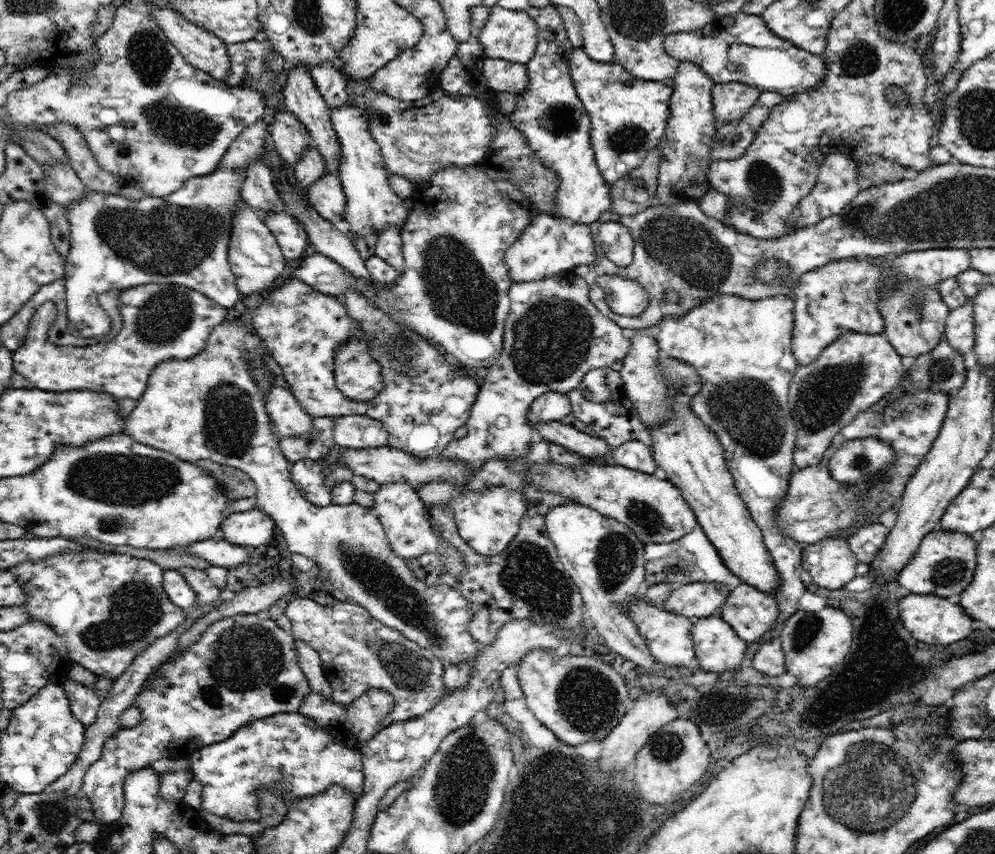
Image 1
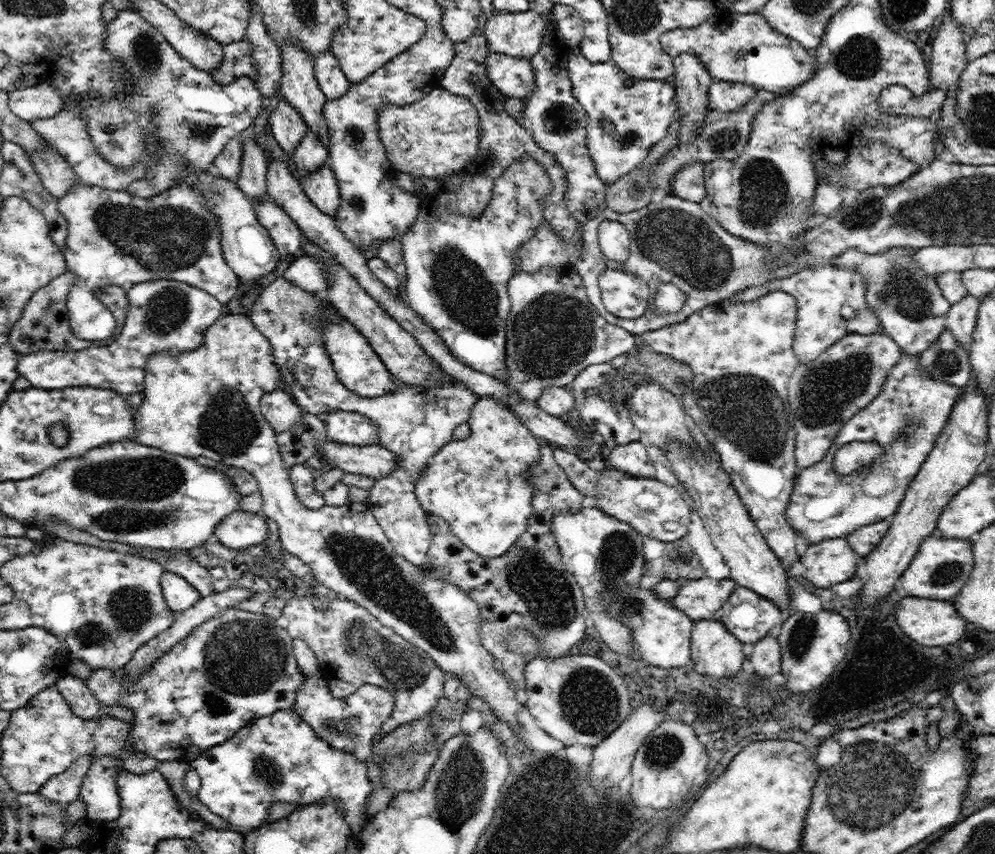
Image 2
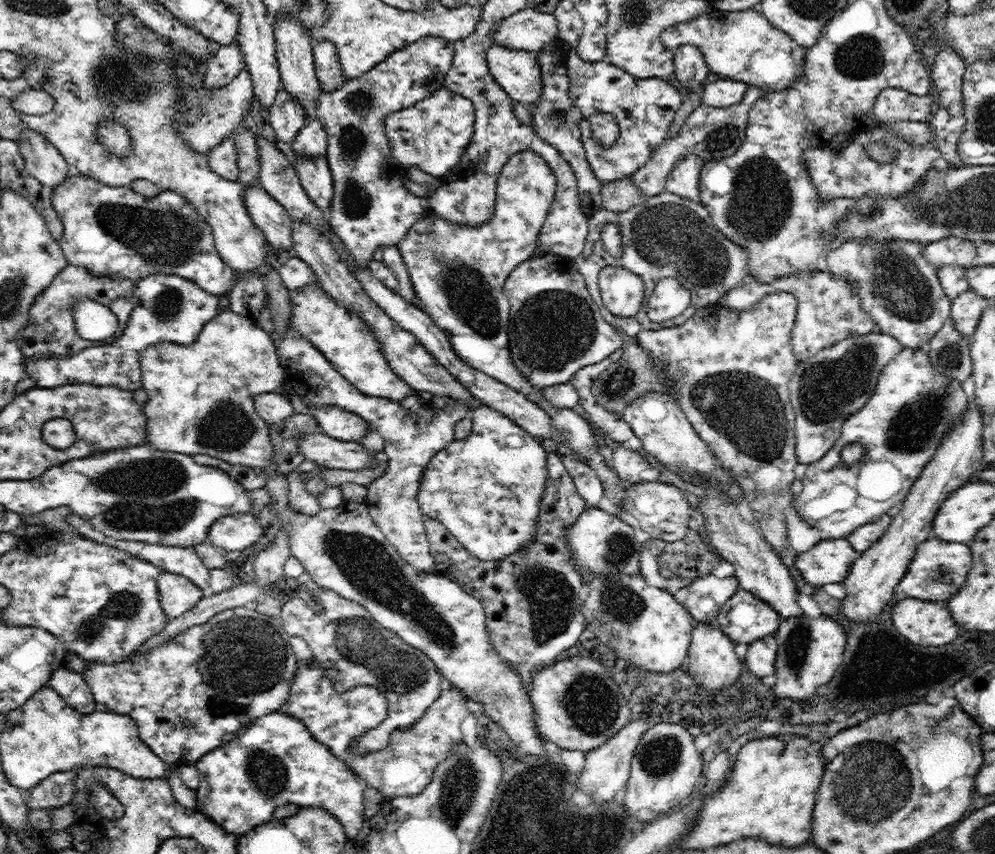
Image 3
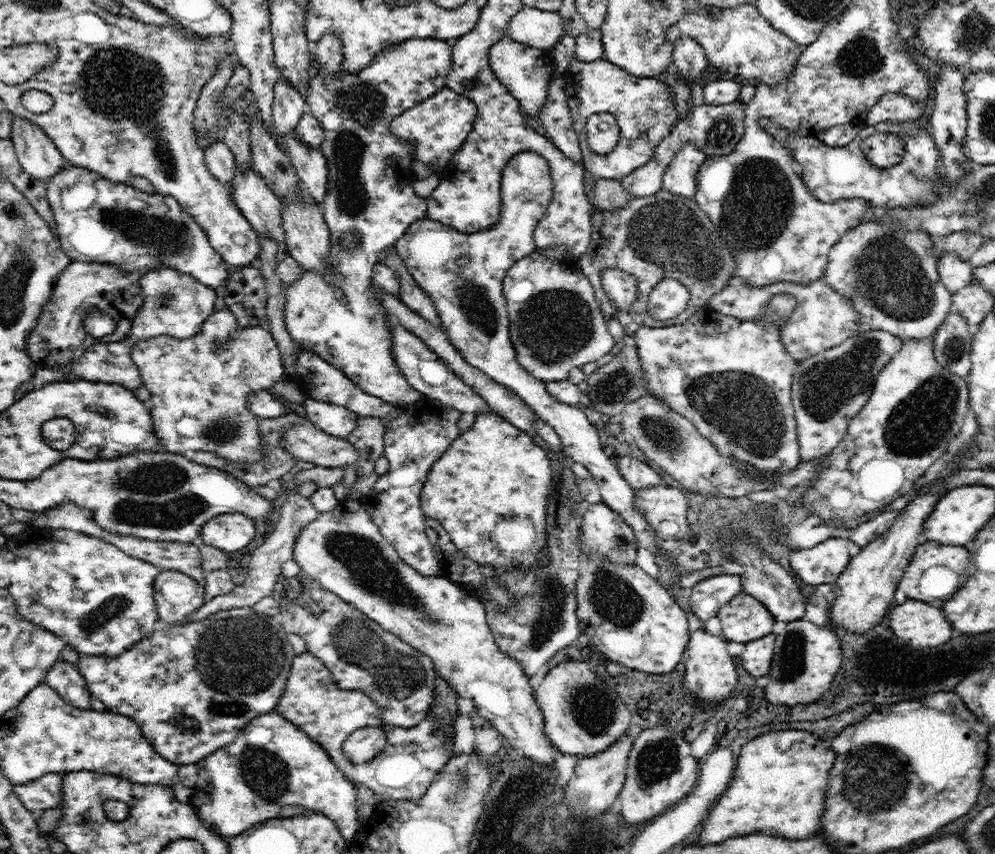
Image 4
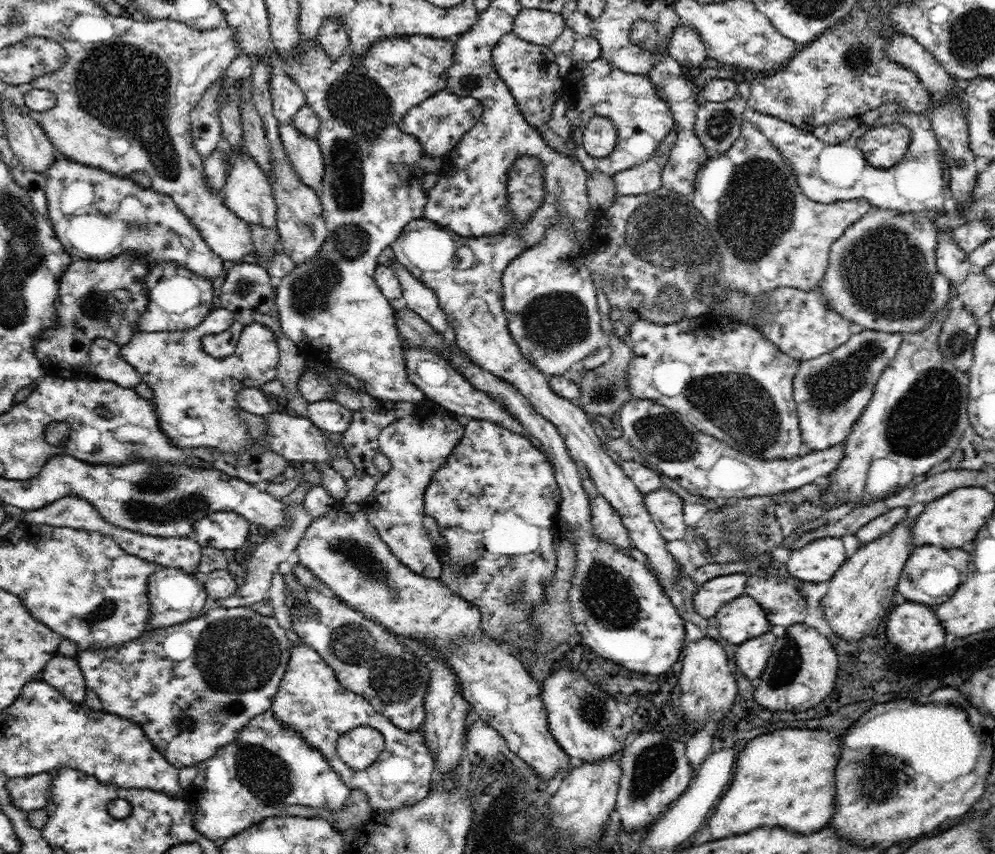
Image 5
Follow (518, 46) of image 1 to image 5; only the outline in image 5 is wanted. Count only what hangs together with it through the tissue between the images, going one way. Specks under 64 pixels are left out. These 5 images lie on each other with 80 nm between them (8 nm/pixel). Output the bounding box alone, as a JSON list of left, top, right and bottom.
[513,8,565,47]

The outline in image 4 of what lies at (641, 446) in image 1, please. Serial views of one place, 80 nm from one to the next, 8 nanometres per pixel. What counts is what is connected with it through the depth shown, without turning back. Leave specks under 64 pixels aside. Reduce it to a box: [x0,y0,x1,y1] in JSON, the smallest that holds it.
[617,455,663,492]

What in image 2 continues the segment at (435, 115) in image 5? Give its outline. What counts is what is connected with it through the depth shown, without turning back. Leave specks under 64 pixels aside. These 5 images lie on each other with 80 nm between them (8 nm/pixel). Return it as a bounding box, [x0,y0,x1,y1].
[378,87,480,178]

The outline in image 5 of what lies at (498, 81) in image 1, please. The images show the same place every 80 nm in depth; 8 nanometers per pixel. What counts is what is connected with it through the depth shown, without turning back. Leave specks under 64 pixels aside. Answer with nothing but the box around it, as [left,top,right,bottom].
[492,30,565,129]

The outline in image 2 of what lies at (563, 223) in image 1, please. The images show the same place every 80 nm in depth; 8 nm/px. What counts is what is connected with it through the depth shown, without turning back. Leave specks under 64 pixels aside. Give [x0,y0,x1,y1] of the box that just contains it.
[513,219,584,272]

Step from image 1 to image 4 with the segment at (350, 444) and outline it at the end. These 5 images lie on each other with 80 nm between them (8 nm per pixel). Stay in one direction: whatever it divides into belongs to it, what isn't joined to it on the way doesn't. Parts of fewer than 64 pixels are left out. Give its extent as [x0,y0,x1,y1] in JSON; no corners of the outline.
[301,398,359,439]

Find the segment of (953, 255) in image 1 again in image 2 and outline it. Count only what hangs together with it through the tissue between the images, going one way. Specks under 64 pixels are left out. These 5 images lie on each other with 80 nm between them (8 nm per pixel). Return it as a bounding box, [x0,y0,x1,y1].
[732,244,975,364]

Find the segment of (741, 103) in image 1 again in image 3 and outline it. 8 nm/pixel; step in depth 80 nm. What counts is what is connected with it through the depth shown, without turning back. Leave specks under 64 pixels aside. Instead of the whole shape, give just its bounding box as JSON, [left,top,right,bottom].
[702,77,749,108]

